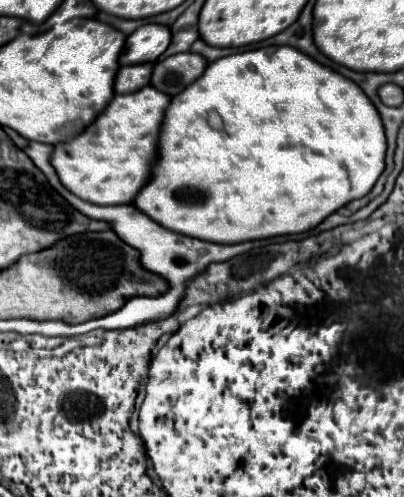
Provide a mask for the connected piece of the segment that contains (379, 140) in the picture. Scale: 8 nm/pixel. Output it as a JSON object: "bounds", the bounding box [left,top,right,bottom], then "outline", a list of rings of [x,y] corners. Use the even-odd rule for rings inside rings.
{"bounds":[134,46,386,244],"outline":[[[264,46],[264,48],[246,50],[246,52],[210,62],[204,74],[200,76],[200,80],[192,82],[192,86],[184,88],[178,96],[170,100],[164,112],[162,126],[160,126],[158,160],[150,168],[150,178],[144,184],[144,190],[136,194],[136,200],[134,200],[136,206],[140,206],[140,210],[144,210],[144,214],[148,214],[150,218],[156,218],[160,226],[168,226],[168,230],[176,230],[178,234],[188,234],[190,238],[204,238],[206,242],[224,242],[224,244],[248,242],[248,240],[272,238],[280,234],[300,234],[300,232],[308,232],[316,228],[320,220],[328,218],[338,208],[346,206],[348,202],[356,198],[366,196],[370,188],[374,186],[374,182],[378,180],[378,176],[384,172],[384,154],[386,154],[384,126],[380,122],[376,108],[372,108],[372,102],[368,100],[368,96],[360,90],[352,92],[352,86],[356,88],[352,80],[340,76],[328,66],[316,64],[312,58],[304,56],[300,50],[292,46]],[[210,114],[220,116],[220,126],[210,124]]]}

